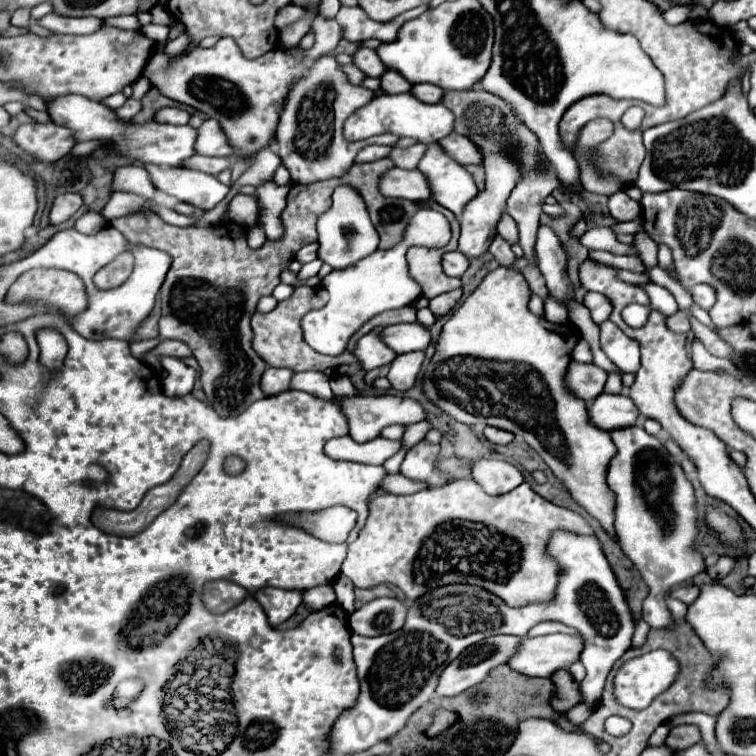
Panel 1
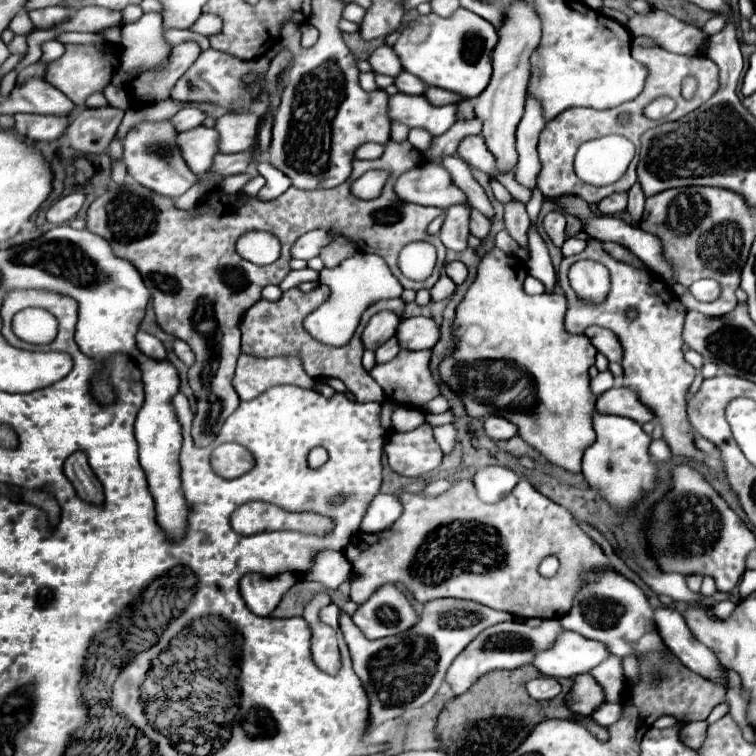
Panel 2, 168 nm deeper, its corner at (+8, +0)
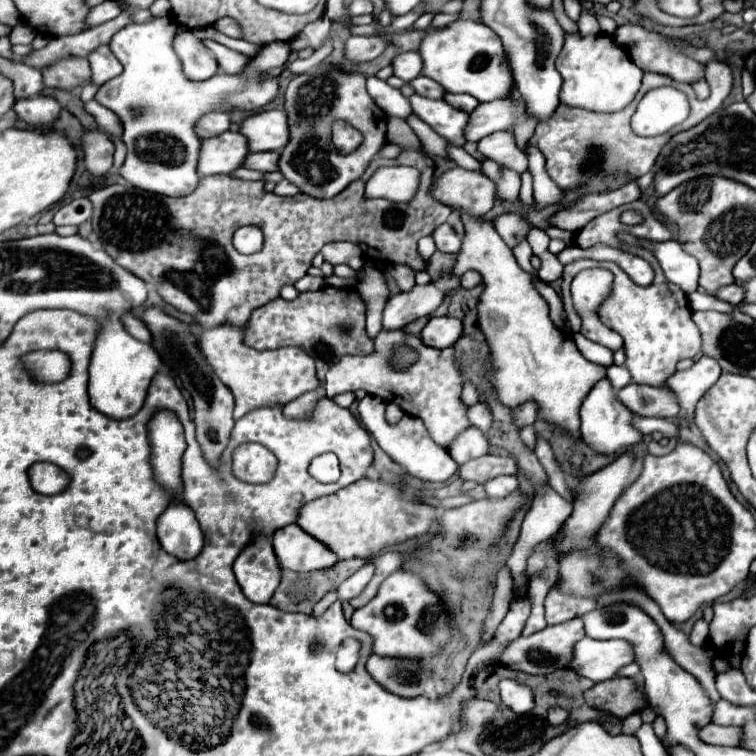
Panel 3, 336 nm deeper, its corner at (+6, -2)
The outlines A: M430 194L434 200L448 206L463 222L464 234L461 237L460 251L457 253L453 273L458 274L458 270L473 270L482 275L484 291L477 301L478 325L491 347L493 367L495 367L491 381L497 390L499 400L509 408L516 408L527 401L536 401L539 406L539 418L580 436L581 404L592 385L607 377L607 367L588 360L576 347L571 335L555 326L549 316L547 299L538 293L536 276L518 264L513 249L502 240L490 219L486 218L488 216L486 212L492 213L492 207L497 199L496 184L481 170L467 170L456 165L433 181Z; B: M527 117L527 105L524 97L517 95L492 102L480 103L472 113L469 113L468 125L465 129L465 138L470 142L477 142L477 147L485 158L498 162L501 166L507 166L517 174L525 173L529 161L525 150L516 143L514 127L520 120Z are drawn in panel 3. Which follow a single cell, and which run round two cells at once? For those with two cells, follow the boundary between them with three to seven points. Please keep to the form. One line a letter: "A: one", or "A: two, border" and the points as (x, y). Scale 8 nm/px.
A: two, border (457, 214), (459, 212), (467, 212), (472, 216), (485, 217)
B: two, border (512, 130), (503, 129), (488, 133), (477, 142)

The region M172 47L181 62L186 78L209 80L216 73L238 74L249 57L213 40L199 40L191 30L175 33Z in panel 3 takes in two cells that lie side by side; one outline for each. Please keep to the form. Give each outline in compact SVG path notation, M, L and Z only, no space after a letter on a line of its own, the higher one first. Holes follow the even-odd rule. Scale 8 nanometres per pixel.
M191 30L175 33L172 47L175 48L184 75L189 80L209 80L211 76L219 73L216 59Z
M205 39L201 42L216 59L219 73L238 74L249 61L249 57L245 54L239 54L238 51L227 48L227 46L218 44L213 40Z

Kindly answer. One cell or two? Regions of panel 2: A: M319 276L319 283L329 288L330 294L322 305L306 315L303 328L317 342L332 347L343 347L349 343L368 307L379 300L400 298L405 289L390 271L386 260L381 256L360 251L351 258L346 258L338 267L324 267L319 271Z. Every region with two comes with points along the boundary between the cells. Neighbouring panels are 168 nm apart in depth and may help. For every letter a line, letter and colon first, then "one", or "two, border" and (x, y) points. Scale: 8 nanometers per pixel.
A: one

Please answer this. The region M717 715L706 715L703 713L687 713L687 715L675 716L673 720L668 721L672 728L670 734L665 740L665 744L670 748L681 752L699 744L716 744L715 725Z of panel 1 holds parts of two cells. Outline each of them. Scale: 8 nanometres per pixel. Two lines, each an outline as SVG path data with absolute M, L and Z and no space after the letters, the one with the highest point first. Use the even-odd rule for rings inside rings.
M687 713L687 715L675 716L673 720L668 721L670 727L680 726L684 724L696 725L700 727L702 742L708 747L710 744L716 744L715 741L715 725L717 723L717 715L706 715L703 713Z
M680 725L671 727L671 732L665 740L670 748L681 752L702 742L700 727L696 725Z

